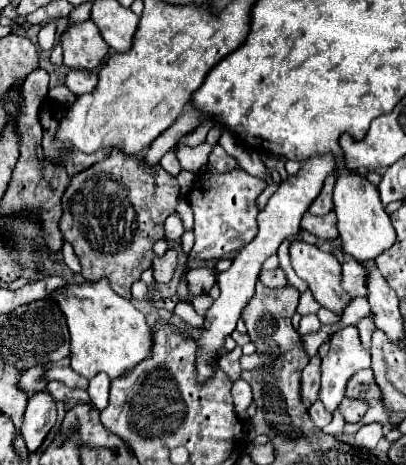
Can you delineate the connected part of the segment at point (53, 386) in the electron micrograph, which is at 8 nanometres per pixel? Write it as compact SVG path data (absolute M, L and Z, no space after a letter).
M51 381L47 385L47 393L53 395L55 401L63 401L63 403L86 403L94 407L87 391L81 389L69 389L67 385L63 385L61 381Z

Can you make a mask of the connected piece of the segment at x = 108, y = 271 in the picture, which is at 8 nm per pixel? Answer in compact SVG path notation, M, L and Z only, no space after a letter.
M113 151L109 157L95 163L95 167L89 167L71 177L71 183L63 195L61 233L65 241L73 245L73 251L81 261L81 275L87 281L99 281L105 277L117 295L131 299L131 283L151 267L155 257L153 243L163 237L163 223L175 211L177 197L177 179L169 175L161 165L145 165L141 155L119 155L119 151Z

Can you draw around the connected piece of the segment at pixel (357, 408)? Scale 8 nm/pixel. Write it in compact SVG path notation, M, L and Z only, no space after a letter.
M345 397L343 403L339 405L339 409L341 409L341 413L343 413L343 417L345 417L347 423L357 423L367 413L369 405L363 403L363 401L359 401L359 399L347 399Z

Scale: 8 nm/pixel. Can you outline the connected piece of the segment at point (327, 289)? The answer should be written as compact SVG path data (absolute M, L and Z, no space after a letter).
M299 241L291 245L291 265L295 273L307 281L309 291L321 307L343 315L351 303L351 295L341 287L341 265L331 253Z

